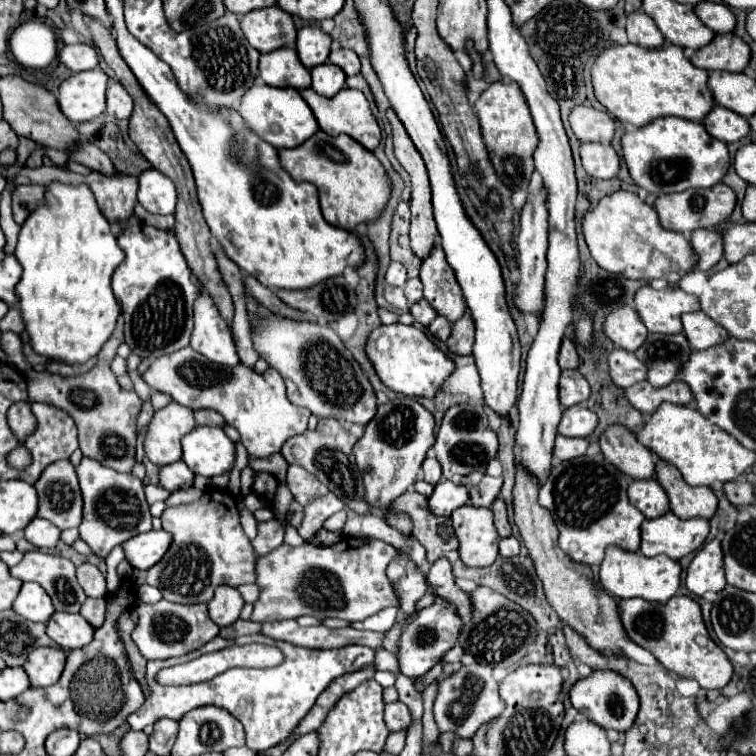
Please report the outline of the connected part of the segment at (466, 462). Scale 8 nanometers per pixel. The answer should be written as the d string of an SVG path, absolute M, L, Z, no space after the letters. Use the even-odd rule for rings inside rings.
M472 403L450 407L442 419L442 425L440 425L440 431L436 435L436 443L432 449L434 449L436 459L442 465L444 479L452 479L454 475L484 473L488 461L494 459L498 451L498 439L496 439L496 433L490 429L484 407L472 405Z

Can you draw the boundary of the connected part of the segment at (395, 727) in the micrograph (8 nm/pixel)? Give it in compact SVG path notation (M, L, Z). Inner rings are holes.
M396 701L396 703L386 705L384 721L390 731L408 731L412 725L412 713L408 711L408 707L404 703Z

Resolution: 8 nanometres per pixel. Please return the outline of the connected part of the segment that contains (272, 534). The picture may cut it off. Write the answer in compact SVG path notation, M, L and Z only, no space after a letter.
M276 519L266 521L266 523L258 523L258 535L252 541L252 547L254 547L256 555L266 555L274 547L282 545L282 537L284 537L284 527Z

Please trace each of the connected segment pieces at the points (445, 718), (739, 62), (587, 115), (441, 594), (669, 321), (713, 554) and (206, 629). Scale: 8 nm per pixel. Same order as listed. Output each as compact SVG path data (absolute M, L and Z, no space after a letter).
M462 665L450 677L442 677L438 683L438 695L434 699L434 721L440 733L454 733L458 737L472 737L480 725L496 719L504 705L498 695L498 683L492 679L492 667L488 665Z
M734 33L716 35L704 49L698 49L690 61L706 71L720 69L730 73L740 73L750 61L748 45Z
M574 107L570 111L570 127L574 135L584 141L610 143L614 137L614 121L606 111L598 111L594 107Z
M444 557L438 559L426 573L426 581L428 581L432 593L436 595L436 599L452 605L462 619L470 617L470 597L468 597L468 593L464 593L462 589L456 587L454 575L452 575L452 565L448 559L444 559Z
M642 285L634 293L634 309L638 311L642 323L650 333L680 333L682 331L682 313L698 311L698 297L684 293L678 287L668 287L662 291Z
M714 539L706 543L696 557L692 559L688 571L686 571L686 587L702 597L706 591L722 591L726 585L724 569L722 569L722 547L720 539Z
M166 599L154 605L146 605L138 601L136 613L140 619L136 629L132 631L132 639L146 659L170 659L170 657L186 655L190 651L200 649L208 641L212 641L220 631L218 625L210 621L206 605L178 605Z

